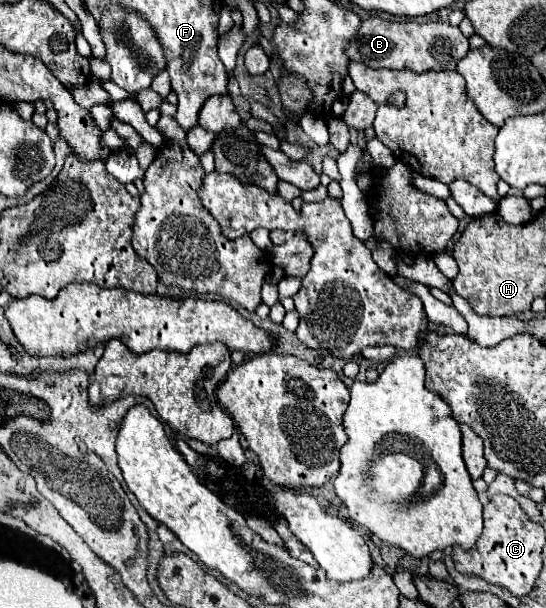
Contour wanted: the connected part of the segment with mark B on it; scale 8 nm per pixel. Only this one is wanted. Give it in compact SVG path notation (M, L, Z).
M377 16L361 20L361 28L355 40L347 46L345 54L353 62L363 62L369 68L409 68L417 74L429 70L455 70L457 62L469 52L469 42L459 28L443 24L435 36L435 22L391 22Z

